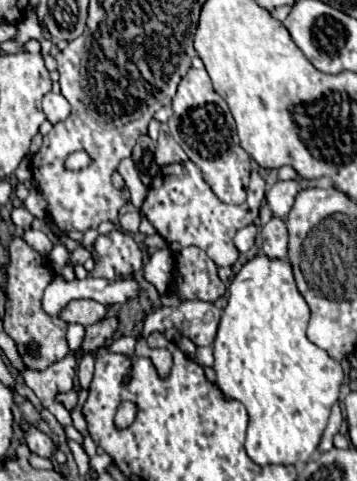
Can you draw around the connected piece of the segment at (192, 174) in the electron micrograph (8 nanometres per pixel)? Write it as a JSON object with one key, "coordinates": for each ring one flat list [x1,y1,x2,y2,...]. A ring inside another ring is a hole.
{"coordinates":[[177,162,167,164,159,170,149,186,149,194,141,206,141,214,155,226,155,230,165,238,173,252,179,252,187,246,199,246,207,252,207,256,217,266,233,266,239,258,239,250,233,244,233,236,239,228,253,224,259,216,257,208,265,198,265,180,263,176,253,170,251,172,251,186,247,192,245,204,231,206,223,204,207,186,201,176,201,170,191,162]]}

